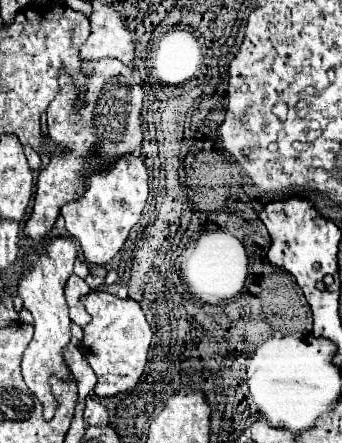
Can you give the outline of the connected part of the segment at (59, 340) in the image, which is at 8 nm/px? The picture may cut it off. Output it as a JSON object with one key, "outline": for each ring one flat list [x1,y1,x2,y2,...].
{"outline":[[66,236,50,238,40,250,28,252,24,258,24,272,18,284,18,296,24,300,24,308,28,308,34,316,34,338,28,344,22,358,22,376,30,392,42,402,44,416,50,420,56,410,56,400,50,392,48,378,58,374,60,378,70,378,70,368,62,360,62,348,70,342,70,318,68,306,64,300,64,284,72,274,72,264,76,258,76,246]]}

